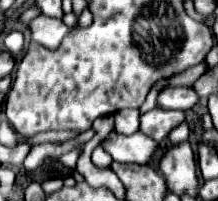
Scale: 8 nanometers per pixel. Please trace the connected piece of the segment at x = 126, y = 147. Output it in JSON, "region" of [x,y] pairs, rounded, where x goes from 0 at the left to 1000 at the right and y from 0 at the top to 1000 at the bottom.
{"region":[[[509,657],[500,687],[472,706],[472,736],[537,806],[683,816],[683,796],[711,776],[729,716],[647,657],[619,657],[601,677],[555,677],[537,657]]]}

